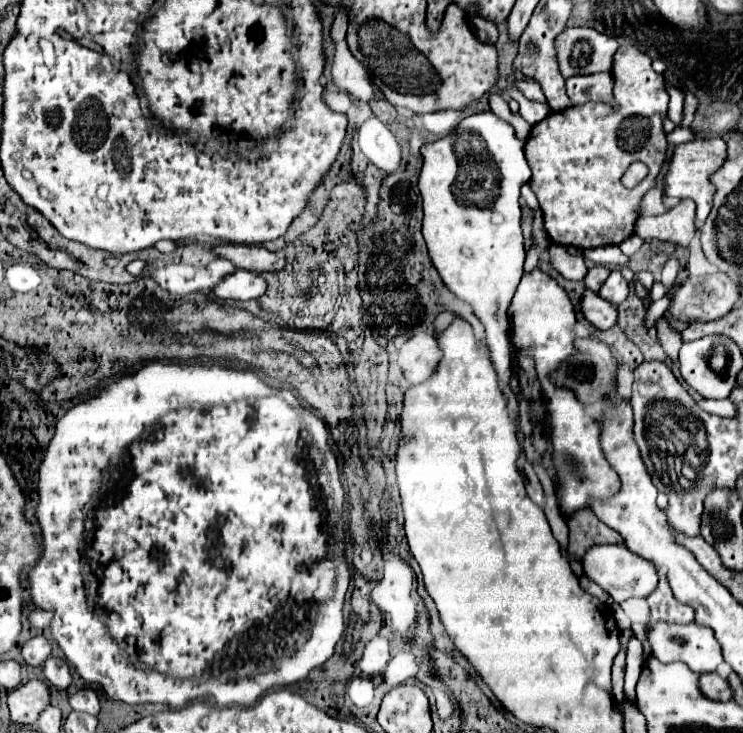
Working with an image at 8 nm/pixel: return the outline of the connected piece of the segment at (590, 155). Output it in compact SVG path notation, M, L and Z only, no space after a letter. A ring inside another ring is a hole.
M621 46L617 50L617 54L613 56L611 74L615 82L613 96L619 104L617 112L613 112L609 106L601 102L569 106L563 112L551 112L545 120L535 124L525 142L525 156L533 170L529 186L535 192L539 206L543 210L543 222L551 242L561 246L577 246L587 250L609 244L621 244L625 238L629 238L633 234L633 224L637 220L639 200L649 188L653 188L653 182L665 160L667 140L661 124L667 116L669 102L669 96L665 92L665 78L651 68L651 58L639 52L635 46ZM633 162L643 162L649 168L649 174L633 190L627 190L621 184L621 176Z

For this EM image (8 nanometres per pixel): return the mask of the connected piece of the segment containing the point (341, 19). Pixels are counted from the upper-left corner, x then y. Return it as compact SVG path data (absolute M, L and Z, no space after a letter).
M341 8L339 14L337 14L335 20L333 20L333 26L331 26L331 40L333 40L333 42L341 42L341 40L345 40L347 22L349 22L349 20L347 20L347 10Z

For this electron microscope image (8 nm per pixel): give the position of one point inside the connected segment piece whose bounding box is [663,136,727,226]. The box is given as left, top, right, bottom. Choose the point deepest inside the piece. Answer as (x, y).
(692, 164)

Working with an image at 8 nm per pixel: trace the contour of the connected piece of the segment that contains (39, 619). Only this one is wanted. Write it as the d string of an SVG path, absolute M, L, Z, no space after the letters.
M35 610L35 612L29 614L29 622L37 630L47 630L49 624L51 624L51 620L53 620L53 614L45 612L45 610Z

